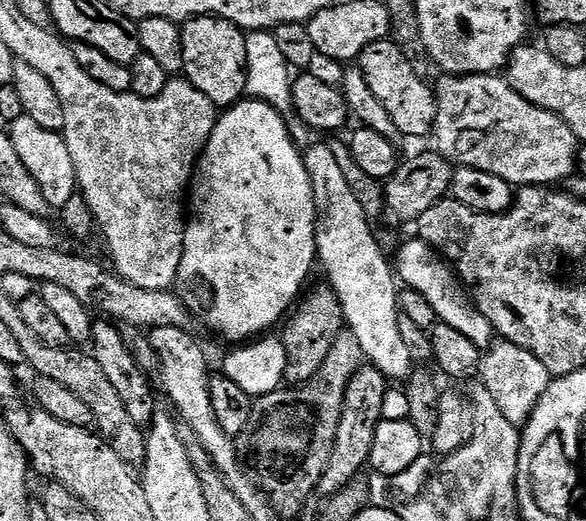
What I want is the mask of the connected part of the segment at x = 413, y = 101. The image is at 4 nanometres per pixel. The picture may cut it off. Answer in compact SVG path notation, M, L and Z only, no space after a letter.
M385 40L370 44L360 53L358 69L366 76L366 84L370 84L370 92L378 96L378 101L386 112L390 112L390 120L394 120L394 128L405 139L424 138L432 134L432 126L436 123L436 95L431 85L420 79L418 71L412 67L405 51L395 41Z

